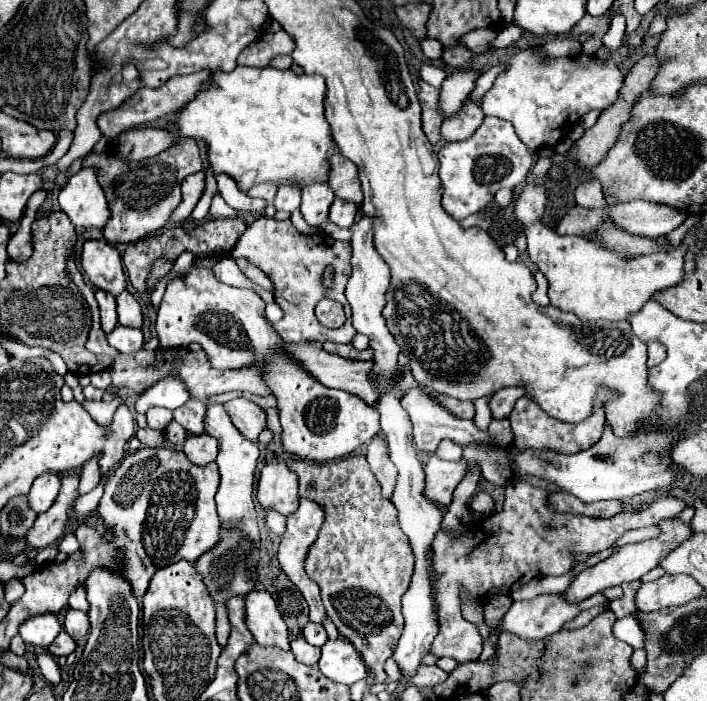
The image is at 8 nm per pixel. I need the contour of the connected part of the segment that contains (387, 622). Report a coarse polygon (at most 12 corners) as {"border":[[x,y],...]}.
{"border":[[364,453],[292,457],[326,515],[306,571],[376,679],[414,571]]}

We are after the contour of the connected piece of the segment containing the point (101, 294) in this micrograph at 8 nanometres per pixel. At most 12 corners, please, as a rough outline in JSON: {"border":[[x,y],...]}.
{"border":[[96,291],[102,329],[110,333],[118,325],[116,299]]}

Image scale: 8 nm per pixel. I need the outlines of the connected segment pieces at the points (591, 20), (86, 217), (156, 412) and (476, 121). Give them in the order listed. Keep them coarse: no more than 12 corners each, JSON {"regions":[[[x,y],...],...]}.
{"regions":[[[610,17],[584,19],[572,33],[606,33],[610,29]],[[92,167],[70,177],[60,209],[76,229],[104,229],[108,201]],[[151,408],[146,418],[149,428],[164,431],[173,420],[165,408]],[[468,105],[442,123],[446,141],[468,139],[484,121],[484,111]]]}

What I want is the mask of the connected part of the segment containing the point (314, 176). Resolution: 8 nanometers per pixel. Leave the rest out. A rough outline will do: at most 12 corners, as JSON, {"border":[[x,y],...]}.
{"border":[[214,71],[172,129],[214,175],[312,185],[336,147],[326,83]]}

